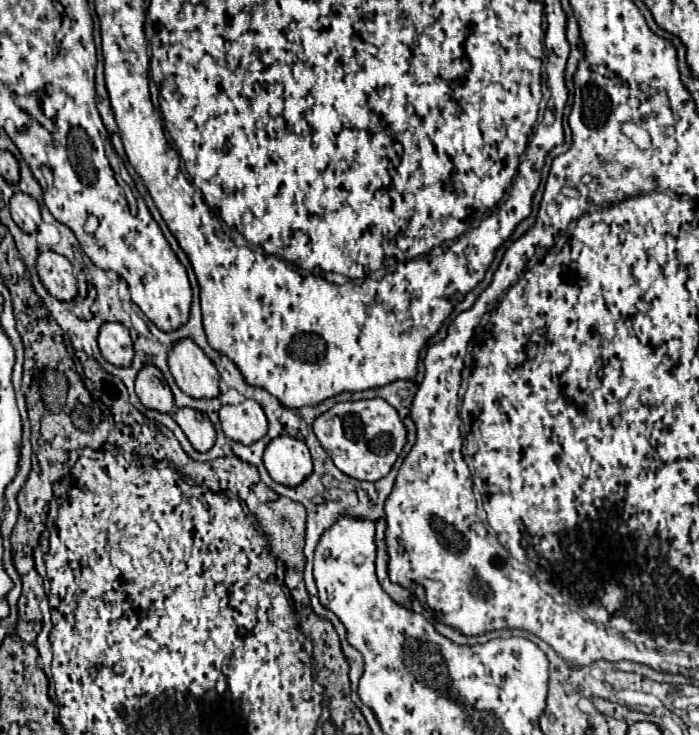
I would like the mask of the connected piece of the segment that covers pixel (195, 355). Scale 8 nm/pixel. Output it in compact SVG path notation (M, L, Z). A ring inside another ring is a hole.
M184 339L174 343L168 355L168 365L182 393L194 399L212 399L220 395L220 375L194 341Z

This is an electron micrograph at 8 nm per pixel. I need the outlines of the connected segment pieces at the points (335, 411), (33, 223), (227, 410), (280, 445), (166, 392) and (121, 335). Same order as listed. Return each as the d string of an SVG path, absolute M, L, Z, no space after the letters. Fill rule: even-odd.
M384 399L336 403L314 421L314 433L344 475L372 483L390 473L394 461L406 445L406 427L398 411Z
M14 193L12 201L10 201L10 213L12 219L16 221L16 225L24 231L24 233L36 233L38 225L42 223L40 217L40 205L28 197L26 193Z
M242 401L240 405L228 405L220 409L220 423L224 435L236 443L252 445L268 433L268 421L256 401Z
M294 437L272 439L264 451L264 465L276 483L298 487L312 473L312 457L304 441Z
M146 365L136 377L136 395L146 409L154 409L160 413L174 411L174 395L164 381L160 369L154 365Z
M104 323L98 335L98 345L102 357L116 367L128 367L134 359L134 345L130 333L120 323Z

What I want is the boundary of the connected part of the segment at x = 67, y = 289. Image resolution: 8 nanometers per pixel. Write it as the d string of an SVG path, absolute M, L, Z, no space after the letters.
M40 253L38 257L38 275L48 293L64 303L70 303L78 295L76 277L72 271L72 265L66 257L58 253Z

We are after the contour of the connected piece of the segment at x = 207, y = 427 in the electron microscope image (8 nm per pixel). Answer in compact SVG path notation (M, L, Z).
M176 409L172 417L176 417L176 423L182 427L184 435L196 451L206 453L212 449L216 441L216 431L208 417L204 417L204 413L196 413L194 409Z

